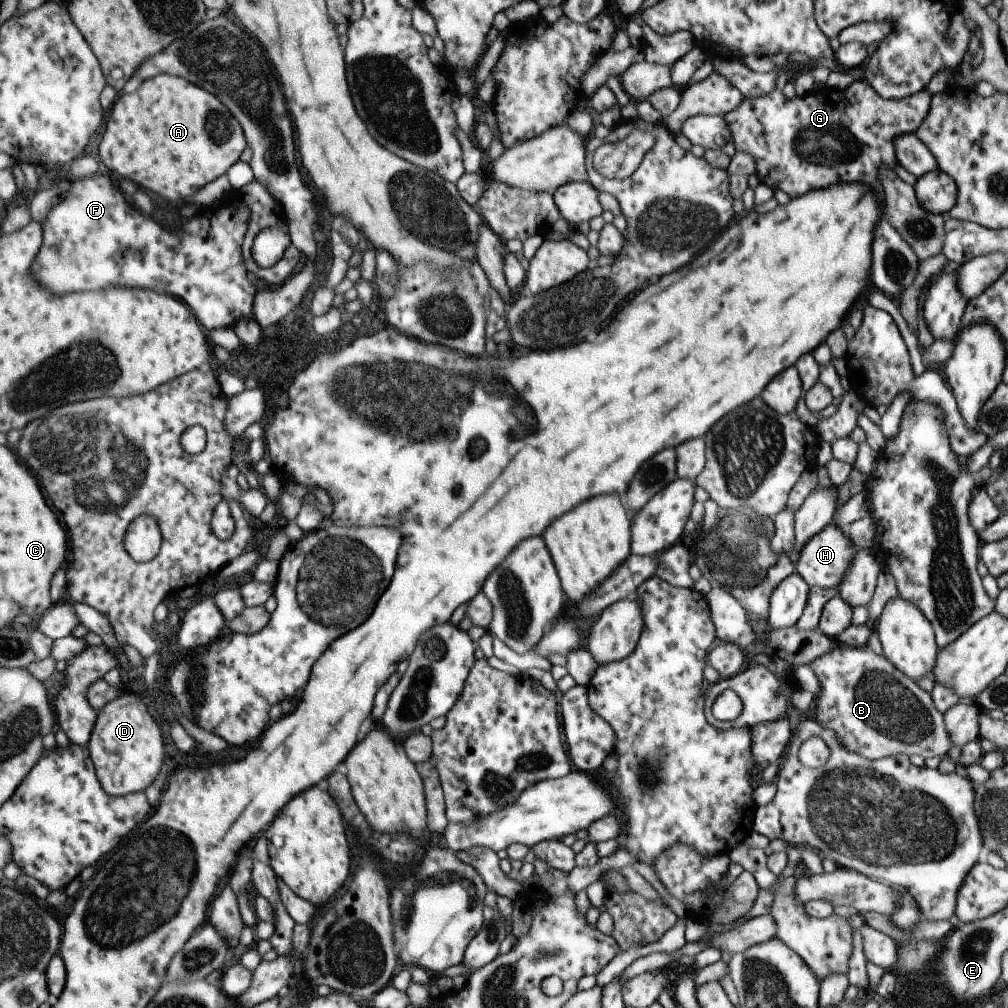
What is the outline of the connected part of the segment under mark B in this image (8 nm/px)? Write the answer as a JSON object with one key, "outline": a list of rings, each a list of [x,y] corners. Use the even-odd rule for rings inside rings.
{"outline":[[[836,643],[832,646],[827,654],[821,654],[808,666],[819,681],[819,693],[815,698],[815,720],[821,728],[835,734],[839,746],[869,762],[901,754],[905,757],[917,755],[923,759],[935,756],[942,759],[948,754],[952,746],[951,740],[945,730],[943,716],[933,706],[929,693],[921,690],[913,680],[901,674],[883,656],[875,654],[868,647],[845,647]]]}

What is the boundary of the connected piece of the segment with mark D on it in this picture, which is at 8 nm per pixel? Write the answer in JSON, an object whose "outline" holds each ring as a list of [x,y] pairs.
{"outline":[[[122,692],[116,700],[98,712],[97,724],[95,724],[88,750],[96,767],[99,782],[105,792],[109,796],[123,797],[144,792],[157,780],[163,760],[165,760],[165,738],[163,738],[161,726],[151,716],[147,704],[135,694]]]}

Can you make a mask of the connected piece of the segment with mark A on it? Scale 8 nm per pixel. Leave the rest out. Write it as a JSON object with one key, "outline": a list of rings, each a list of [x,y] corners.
{"outline":[[[176,75],[155,76],[143,82],[137,92],[119,96],[112,106],[111,120],[107,120],[103,142],[98,149],[101,160],[115,174],[129,178],[135,184],[143,186],[145,190],[157,192],[167,200],[179,202],[195,196],[207,184],[227,174],[237,162],[240,162],[241,154],[248,149],[248,140],[243,128],[239,120],[233,118],[231,110],[205,88],[191,84],[189,80]]]}

